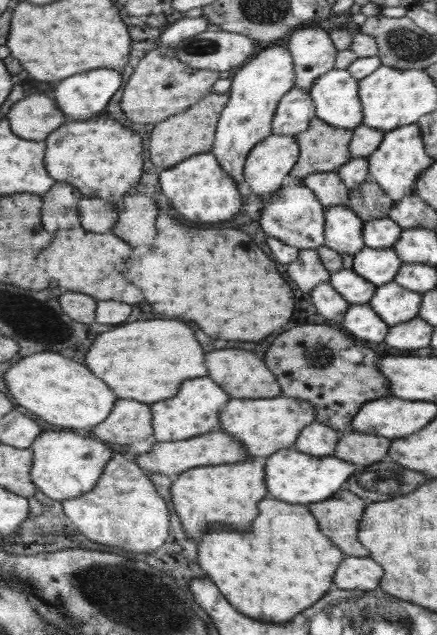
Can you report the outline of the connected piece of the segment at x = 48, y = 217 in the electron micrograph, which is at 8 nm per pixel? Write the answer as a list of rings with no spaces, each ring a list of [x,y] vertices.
[[[58,182],[54,184],[54,192],[48,192],[44,199],[41,220],[44,227],[50,232],[66,230],[81,226],[81,213],[78,214],[78,200],[80,196],[78,188]]]

